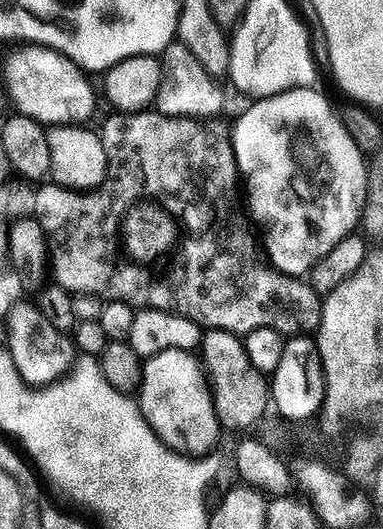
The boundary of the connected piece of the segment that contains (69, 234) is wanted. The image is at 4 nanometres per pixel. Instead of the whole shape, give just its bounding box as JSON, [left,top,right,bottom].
[34,110,321,338]

